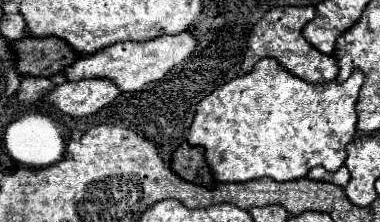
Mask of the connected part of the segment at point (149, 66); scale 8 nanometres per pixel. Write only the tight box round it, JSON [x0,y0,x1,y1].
[64,31,196,91]

